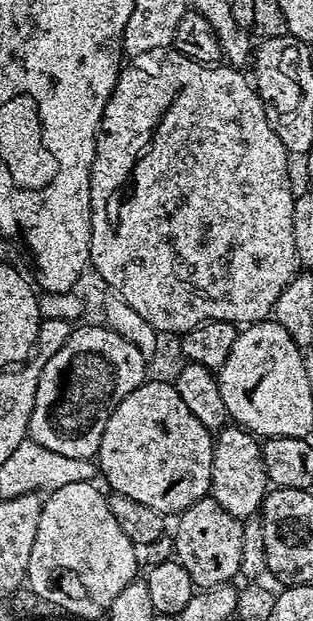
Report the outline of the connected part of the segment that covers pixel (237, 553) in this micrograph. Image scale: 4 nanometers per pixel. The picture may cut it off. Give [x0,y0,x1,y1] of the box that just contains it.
[172,498,243,589]

